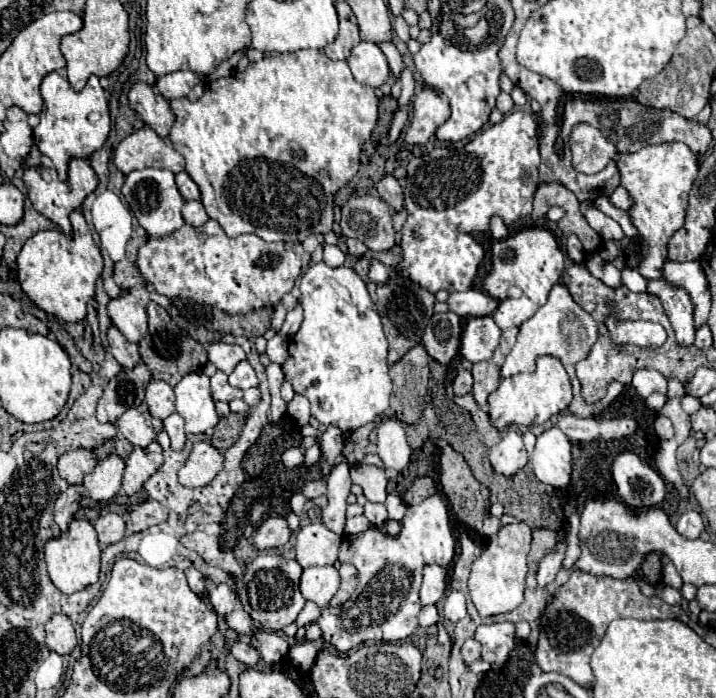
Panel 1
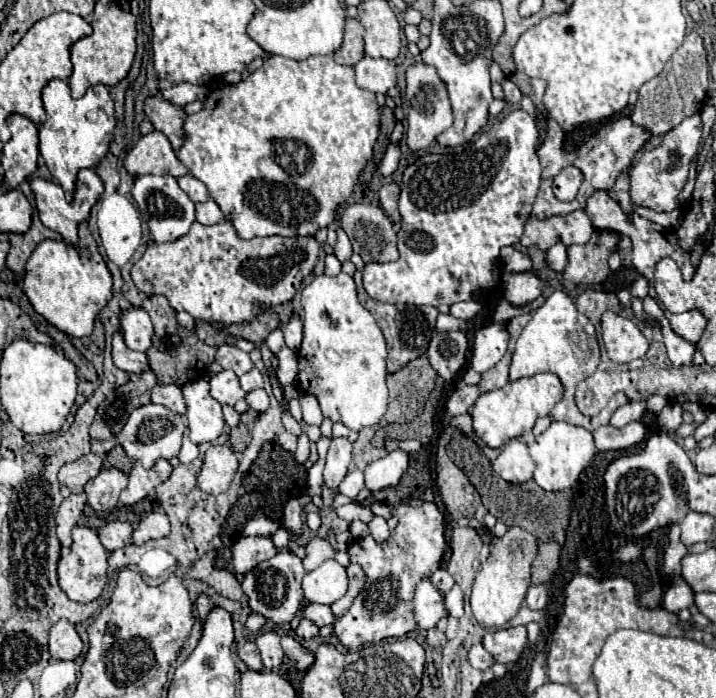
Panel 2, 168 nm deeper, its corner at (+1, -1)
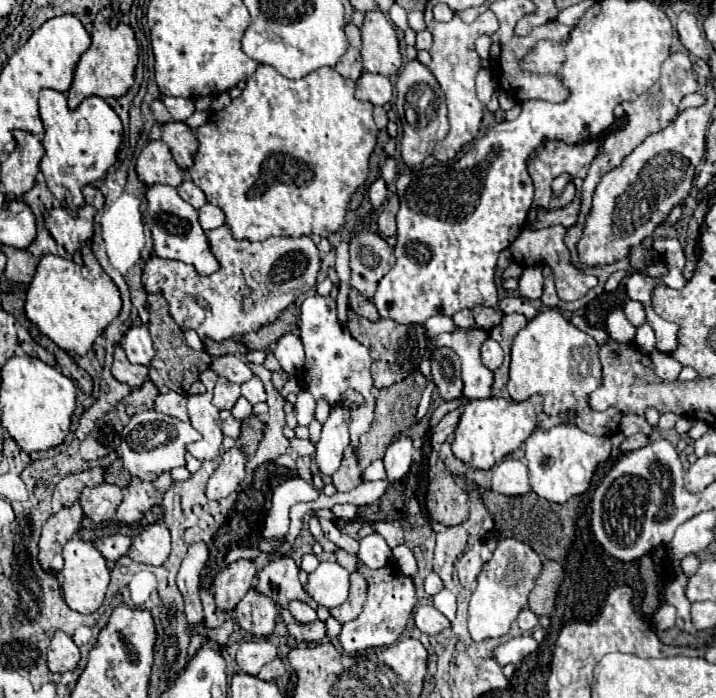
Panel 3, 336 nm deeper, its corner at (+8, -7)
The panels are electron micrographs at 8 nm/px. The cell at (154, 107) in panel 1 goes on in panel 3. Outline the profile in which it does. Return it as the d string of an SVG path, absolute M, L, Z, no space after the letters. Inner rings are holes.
M171 121L171 123L163 123L161 125L161 141L167 143L175 163L181 169L191 167L193 163L193 155L197 151L197 139L193 129L189 129L185 123L181 121Z

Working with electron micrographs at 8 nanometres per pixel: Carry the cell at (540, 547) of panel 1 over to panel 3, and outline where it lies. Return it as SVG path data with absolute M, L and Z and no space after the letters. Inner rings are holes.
M543 561L541 573L529 593L529 607L537 615L549 615L555 605L555 593L563 581L563 567L557 561Z

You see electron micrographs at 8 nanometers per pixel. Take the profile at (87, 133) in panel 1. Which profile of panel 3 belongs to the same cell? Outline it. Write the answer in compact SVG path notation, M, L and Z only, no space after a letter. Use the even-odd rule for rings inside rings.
M43 89L39 95L41 121L45 127L43 147L45 155L41 159L41 171L45 175L47 187L69 211L83 205L81 187L101 181L109 167L117 159L117 149L121 145L123 125L117 113L101 97L87 97L77 109L67 109L65 93L55 89Z

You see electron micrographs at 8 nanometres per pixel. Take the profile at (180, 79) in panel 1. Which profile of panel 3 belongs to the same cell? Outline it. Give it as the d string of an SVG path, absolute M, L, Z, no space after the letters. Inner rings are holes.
M165 97L163 103L165 103L167 111L171 113L173 121L185 121L195 111L193 101L185 99L185 97Z

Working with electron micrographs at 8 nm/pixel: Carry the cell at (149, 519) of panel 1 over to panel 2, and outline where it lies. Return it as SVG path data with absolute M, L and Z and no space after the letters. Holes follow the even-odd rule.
M152 511L142 517L142 521L136 525L132 543L134 545L144 545L150 539L160 539L170 533L170 521L164 511Z

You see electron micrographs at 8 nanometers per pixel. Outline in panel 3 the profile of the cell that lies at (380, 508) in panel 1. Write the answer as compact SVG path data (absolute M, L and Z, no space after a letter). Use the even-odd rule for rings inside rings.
M377 531L363 537L361 541L361 549L357 553L357 557L371 569L379 569L381 565L389 565L393 561L393 553L391 547L387 545L385 537L381 537Z

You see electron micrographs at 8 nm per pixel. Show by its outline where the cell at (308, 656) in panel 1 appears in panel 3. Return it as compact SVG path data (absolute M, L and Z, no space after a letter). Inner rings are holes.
M267 638L259 641L245 641L237 649L237 665L241 667L243 673L257 675L261 667L276 656L277 649Z

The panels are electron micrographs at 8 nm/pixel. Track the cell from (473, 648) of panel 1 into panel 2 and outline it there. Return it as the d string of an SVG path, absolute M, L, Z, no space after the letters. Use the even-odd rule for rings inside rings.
M476 643L472 649L470 649L470 653L468 653L468 659L470 659L470 663L472 663L472 667L476 667L476 669L488 669L488 667L492 667L496 661L492 659L492 655L482 647L482 643Z

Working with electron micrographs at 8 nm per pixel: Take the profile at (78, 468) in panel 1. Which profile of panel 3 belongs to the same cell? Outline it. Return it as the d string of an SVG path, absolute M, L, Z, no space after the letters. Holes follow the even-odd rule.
M93 467L93 469L85 469L85 471L79 471L79 473L71 473L67 477L63 477L55 489L53 489L53 499L61 501L63 505L73 505L81 491L85 487L93 487L93 485L99 485L103 483L103 469L101 467Z

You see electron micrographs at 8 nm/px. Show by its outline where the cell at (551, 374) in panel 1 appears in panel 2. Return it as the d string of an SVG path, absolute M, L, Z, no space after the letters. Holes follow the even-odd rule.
M540 373L528 379L510 381L502 389L482 393L472 409L472 429L474 433L492 449L502 447L510 439L520 437L526 431L532 431L536 419L550 415L552 407L562 399L562 383L552 373Z

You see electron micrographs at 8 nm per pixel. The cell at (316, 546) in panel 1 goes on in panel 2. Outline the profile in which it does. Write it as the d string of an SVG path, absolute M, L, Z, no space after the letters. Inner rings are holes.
M314 537L308 545L306 545L306 559L304 559L304 569L306 571L314 571L322 561L332 559L336 555L336 549L330 545L330 541L326 537Z

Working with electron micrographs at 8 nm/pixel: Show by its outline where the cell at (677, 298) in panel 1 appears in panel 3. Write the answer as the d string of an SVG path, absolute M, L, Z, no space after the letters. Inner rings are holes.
M655 349L651 353L651 361L655 367L655 373L663 379L663 381L675 381L683 369L683 365L671 355L671 353L663 353L659 349Z

